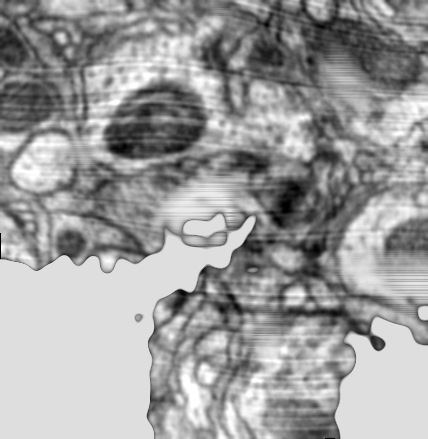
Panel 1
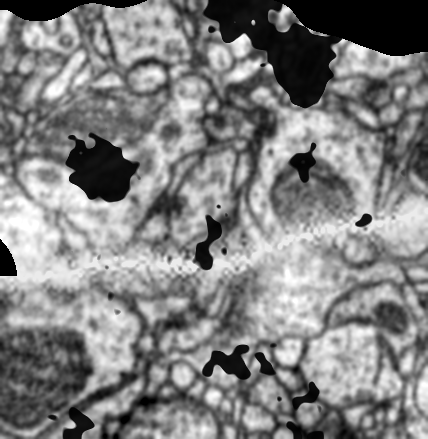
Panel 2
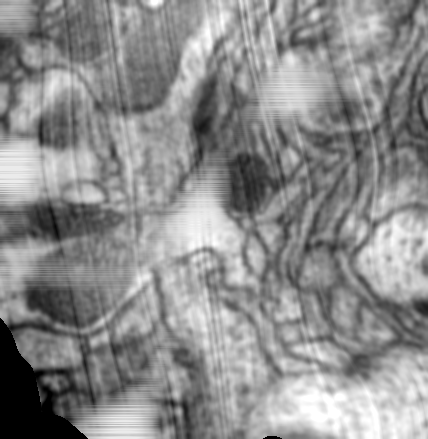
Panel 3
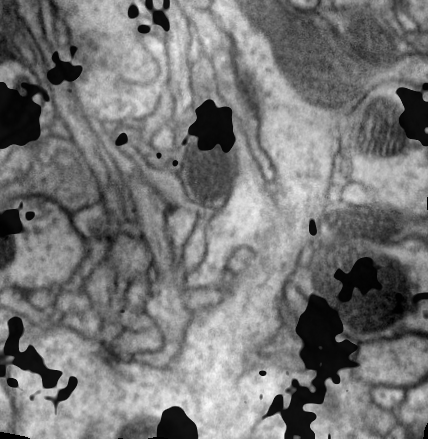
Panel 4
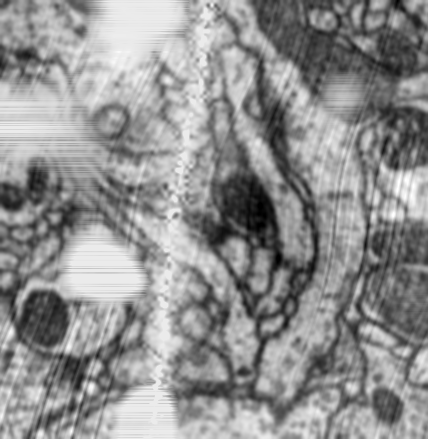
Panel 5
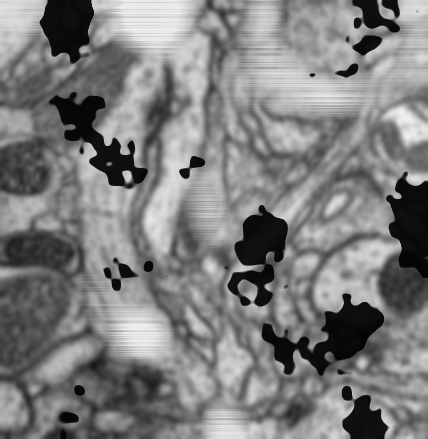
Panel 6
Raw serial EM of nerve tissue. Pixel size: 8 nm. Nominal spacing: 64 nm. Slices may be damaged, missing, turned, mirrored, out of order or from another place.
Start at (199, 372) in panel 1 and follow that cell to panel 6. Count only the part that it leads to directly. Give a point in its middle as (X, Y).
(264, 383)

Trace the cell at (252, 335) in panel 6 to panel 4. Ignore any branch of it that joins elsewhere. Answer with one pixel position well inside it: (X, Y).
(137, 293)

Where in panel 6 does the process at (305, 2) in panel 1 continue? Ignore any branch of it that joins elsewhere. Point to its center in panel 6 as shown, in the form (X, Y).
(104, 35)

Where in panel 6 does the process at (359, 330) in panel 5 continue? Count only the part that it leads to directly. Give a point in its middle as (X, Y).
(68, 358)

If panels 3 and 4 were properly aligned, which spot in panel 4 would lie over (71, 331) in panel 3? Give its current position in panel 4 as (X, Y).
(372, 339)

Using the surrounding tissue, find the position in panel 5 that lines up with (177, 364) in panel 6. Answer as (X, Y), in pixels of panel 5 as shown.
(297, 342)

